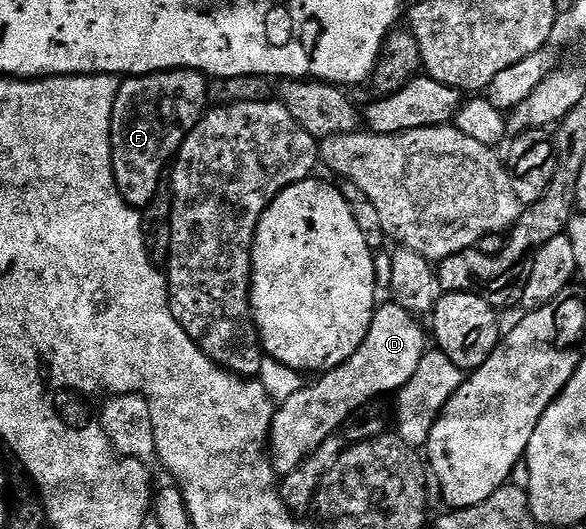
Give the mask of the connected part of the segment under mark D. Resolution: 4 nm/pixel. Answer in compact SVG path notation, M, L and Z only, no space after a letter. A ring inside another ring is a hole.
M394 303L380 304L375 310L373 323L369 327L361 347L357 347L357 351L348 361L341 363L341 367L330 369L318 379L312 380L315 381L312 385L311 382L304 384L303 389L297 391L297 395L292 395L291 398L282 401L271 420L269 434L269 456L276 474L286 475L289 471L301 467L301 463L305 459L309 459L309 455L313 455L313 451L317 451L317 447L321 447L321 443L325 443L325 439L336 436L346 426L351 415L356 413L362 405L386 398L386 393L398 394L399 390L405 387L405 383L409 383L409 379L413 379L423 354L429 349L428 334L427 337L423 334L419 321L420 318L416 314L405 311L405 307Z

